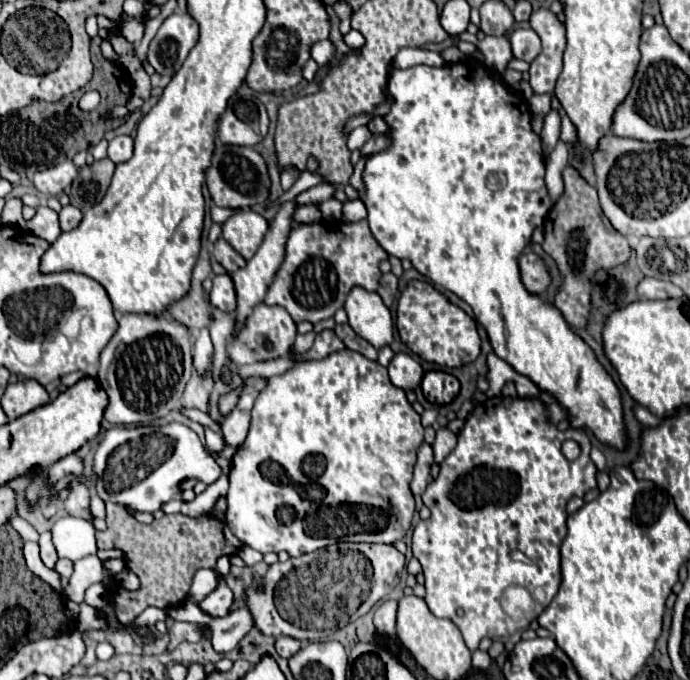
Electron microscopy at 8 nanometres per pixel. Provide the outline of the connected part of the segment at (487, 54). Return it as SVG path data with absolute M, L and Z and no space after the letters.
M465 31L459 36L459 39L474 43L480 49L480 53L484 55L484 63L492 71L498 71L498 73L506 71L508 61L514 57L510 41L506 37L486 37L486 39L478 40L476 35Z

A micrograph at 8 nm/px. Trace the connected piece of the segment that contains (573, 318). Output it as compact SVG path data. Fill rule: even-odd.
M566 167L562 171L564 177L564 193L550 209L544 221L544 251L552 255L558 263L558 269L564 277L562 289L554 297L556 309L562 313L566 323L574 329L584 329L590 313L590 277L596 269L608 269L612 265L620 265L630 257L630 245L622 233L608 225L604 213L600 213L600 205L596 201L596 189L588 185L574 167Z

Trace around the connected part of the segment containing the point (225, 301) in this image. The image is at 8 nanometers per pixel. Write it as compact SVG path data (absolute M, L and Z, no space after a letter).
M214 275L212 281L214 287L210 291L210 303L224 313L232 313L236 309L236 291L230 275Z

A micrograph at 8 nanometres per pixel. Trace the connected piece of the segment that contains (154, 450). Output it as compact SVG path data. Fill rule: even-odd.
M168 423L164 427L132 427L132 429L112 427L106 431L106 435L104 435L104 439L96 451L98 451L96 461L98 459L104 461L104 469L98 471L98 475L100 475L100 485L98 485L100 497L104 501L114 501L114 503L120 503L120 505L136 509L136 511L146 511L146 513L158 511L162 503L176 497L176 493L180 491L180 485L188 477L198 479L206 485L214 483L220 477L218 463L204 449L198 435L190 427L186 427L184 423Z

